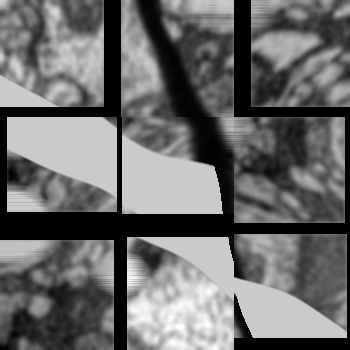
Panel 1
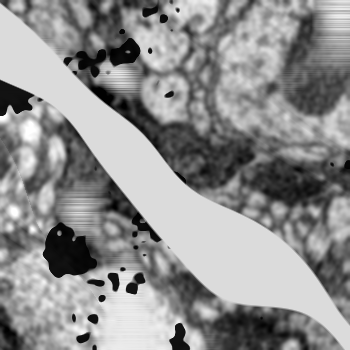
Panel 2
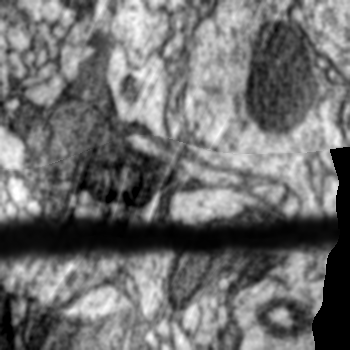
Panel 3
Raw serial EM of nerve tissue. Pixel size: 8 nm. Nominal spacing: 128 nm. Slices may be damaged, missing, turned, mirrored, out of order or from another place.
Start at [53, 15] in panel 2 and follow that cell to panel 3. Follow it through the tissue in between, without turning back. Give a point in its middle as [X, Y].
[18, 40]

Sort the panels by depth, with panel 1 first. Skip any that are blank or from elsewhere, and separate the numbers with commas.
1, 2, 3

